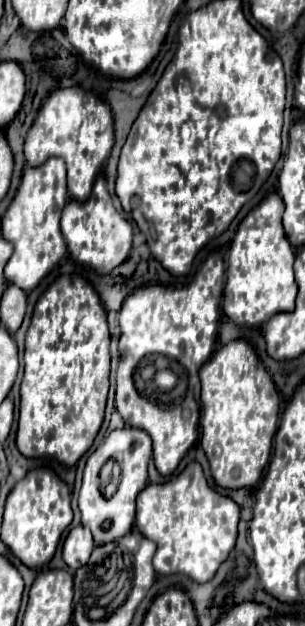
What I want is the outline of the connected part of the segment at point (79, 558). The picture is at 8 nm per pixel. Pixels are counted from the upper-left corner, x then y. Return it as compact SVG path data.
M74 527L66 541L64 541L64 549L62 549L62 557L66 561L66 565L76 571L80 565L86 565L88 563L88 557L94 549L94 541L92 541L92 535L88 533L86 527Z

